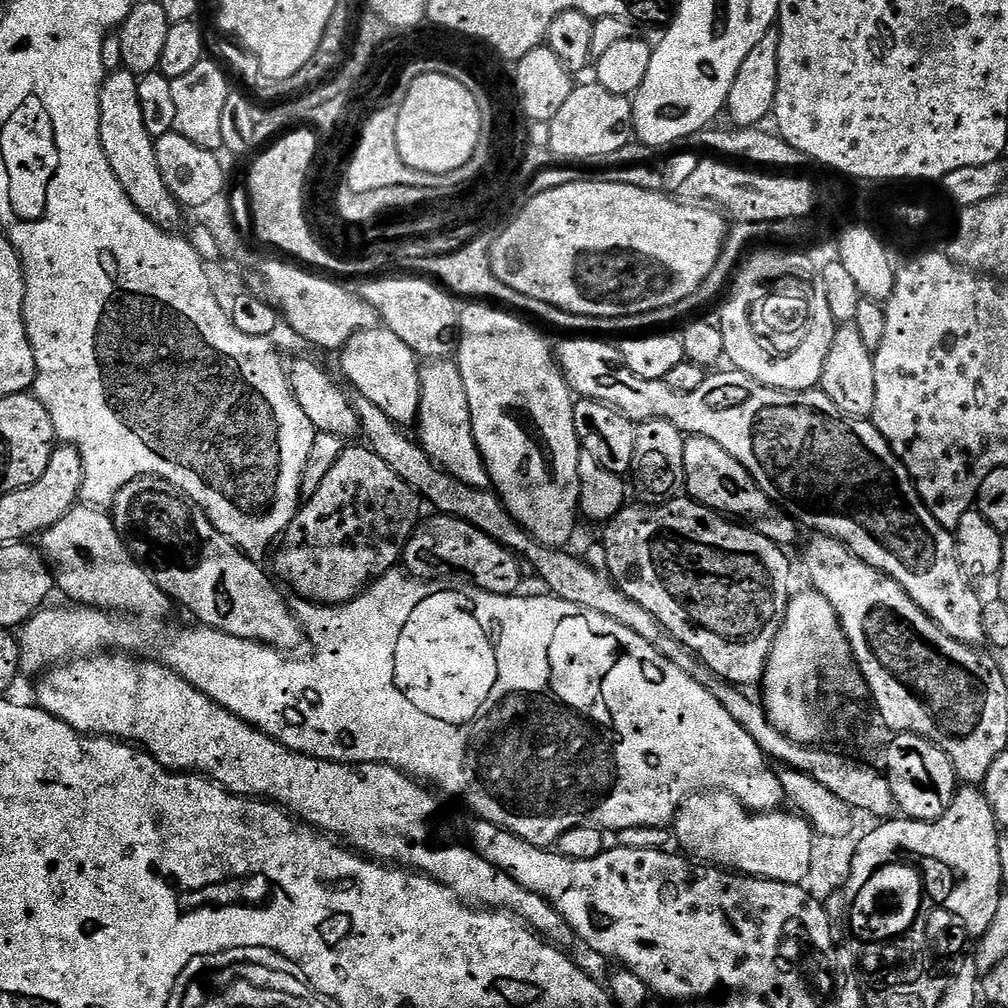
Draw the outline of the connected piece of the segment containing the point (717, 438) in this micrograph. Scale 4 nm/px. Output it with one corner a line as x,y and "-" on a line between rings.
568,338
565,340
568,341
561,348
558,348
558,363
560,369
564,372
565,378
568,379
568,385
570,385
577,397
586,400
597,400
603,404
610,405
612,408
617,408
623,416
630,417
633,422
666,420
674,426
678,426
678,430
683,432
685,437
701,436
702,438
710,438
714,442
718,442
718,446
722,446
722,450
726,450
732,455
754,477
756,485
768,495
768,499
779,505
781,509
787,510
793,517
798,518
799,523
803,527
805,524
808,528
816,528
812,530
815,530
817,533
841,540
854,555
862,558
862,562
874,566
879,572
885,572
888,576
892,576
894,582
898,582
914,598
914,602
918,602
920,609
935,624
942,626
942,630
946,630
946,634
950,634
958,642
973,646
980,646
985,643
986,639
983,630
985,601
983,599
980,600
979,594
968,585
971,583
969,577
964,574
964,567
960,565
960,555
956,549
955,535
949,529
942,527
934,518
934,514
930,514
930,510
922,502
915,484
912,483
912,477
909,476
906,466
901,464
900,459
892,452
892,447
888,445
886,438
882,438
882,434
876,429
871,419
862,416
851,416
842,410
838,410
838,406
834,406
834,402
830,402
830,398
826,398
826,394
819,390
809,390
807,392
778,390
765,384
759,384
757,380
750,378
744,372
737,372
735,370
720,372
717,376
712,376
712,374
705,375
702,386
698,386
698,390
679,392
669,386
667,379
651,380
650,378
642,378
642,374
634,374
634,370
630,370
630,366
626,366
624,356
620,352
619,347
607,339

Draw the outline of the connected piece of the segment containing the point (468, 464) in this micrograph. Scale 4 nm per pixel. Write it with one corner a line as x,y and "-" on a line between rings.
448,358
429,363
427,367
428,369
425,367
420,374
418,439
421,448
424,448
428,457
435,460
445,472
466,482
466,486
488,488
488,467
474,438
472,415
460,367

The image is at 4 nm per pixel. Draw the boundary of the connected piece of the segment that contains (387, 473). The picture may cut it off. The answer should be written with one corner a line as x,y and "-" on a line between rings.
345,447
330,474
326,474
322,486
318,486
318,494
303,501
300,511
285,530
278,544
280,553
276,556
275,575
281,581
284,579
297,592
297,597
311,600
314,604
350,602
373,580
393,571
401,563
404,548
421,523
420,504
421,497
415,490
402,482
402,478
398,478
398,474
394,474
394,470
390,470
390,466
386,466
386,462
382,462
371,448

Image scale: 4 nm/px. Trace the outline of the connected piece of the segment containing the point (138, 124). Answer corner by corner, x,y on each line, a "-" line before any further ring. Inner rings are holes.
121,70
105,75
104,84
100,87
100,141
102,150
114,170
118,182
122,182
122,190
126,190
130,202
134,202
136,209
146,218
150,218
150,222
154,222
159,228
175,229
177,227
175,224
180,220
182,208
164,185
162,170
158,170
156,142
146,130
146,122
142,122
142,102
138,102
138,78
132,72

